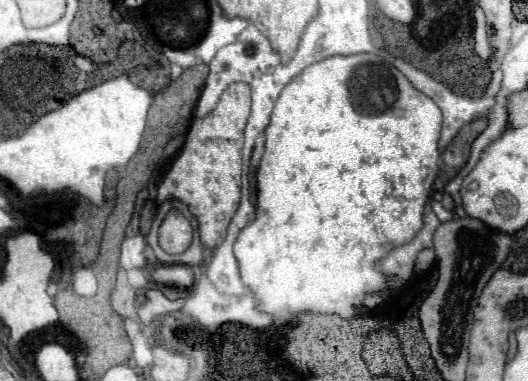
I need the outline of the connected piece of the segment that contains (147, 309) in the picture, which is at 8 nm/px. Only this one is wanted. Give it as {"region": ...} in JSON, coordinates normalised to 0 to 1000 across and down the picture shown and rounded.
{"region":[[[277,761],[277,787],[261,808],[261,829],[271,853],[282,853],[295,829],[337,819],[345,803],[348,803],[348,782],[322,787],[311,777],[307,761]]]}

